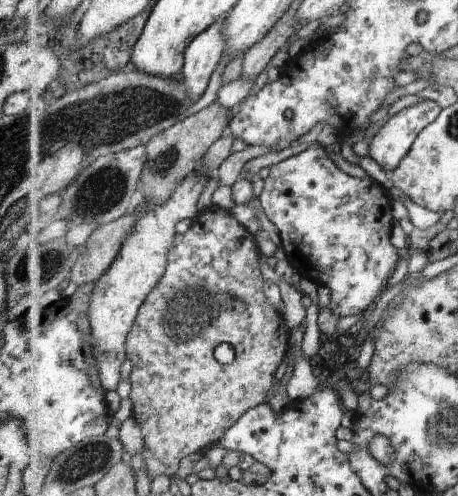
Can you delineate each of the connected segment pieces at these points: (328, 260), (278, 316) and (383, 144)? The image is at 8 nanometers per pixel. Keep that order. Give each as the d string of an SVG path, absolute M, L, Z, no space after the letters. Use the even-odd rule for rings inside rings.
M321 144L311 145L302 153L271 166L259 202L278 229L288 262L303 278L318 286L332 311L340 317L359 313L366 315L370 306L384 292L385 284L397 268L397 262L404 256L401 250L391 244L394 219L391 210L393 204L389 200L391 196L387 196L387 189L371 177L358 178L343 172L329 158L324 147Z
M211 205L204 206L201 211L196 214L190 228L184 233L176 234L176 241L173 248L168 254L168 269L165 271L164 277L160 280L155 290L147 297L145 304L141 306L140 313L137 315L136 324L132 326L126 338L126 356L131 360L133 369L129 379L132 383L131 393L129 394L133 401L133 416L141 423L142 433L144 436L144 451L142 458L144 461L144 468L148 476L155 478L164 474L173 479L179 462L193 452L204 452L206 449L211 449L215 442L221 442L225 433L237 424L237 421L248 412L249 409L265 403L275 380L275 372L281 366L281 362L285 360L285 356L290 351L289 336L290 330L284 315L275 309L267 302L265 294L263 294L263 284L265 278L261 274L261 262L259 256L261 253L255 242L254 235L249 232L249 229L235 218L232 211L225 211L219 206ZM219 344L230 344L235 350L235 359L232 363L221 364L215 358L215 350Z
M423 99L395 113L379 129L369 145L369 156L393 172L408 156L417 137L440 117L442 108L438 102Z

